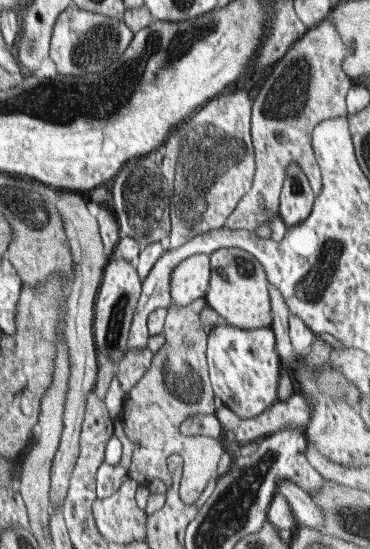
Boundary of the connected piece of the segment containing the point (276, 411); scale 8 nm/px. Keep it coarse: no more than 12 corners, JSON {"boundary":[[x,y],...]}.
{"boundary":[[296,390],[254,418],[226,407],[214,413],[239,444],[259,441],[291,424],[305,431],[312,409]]}

